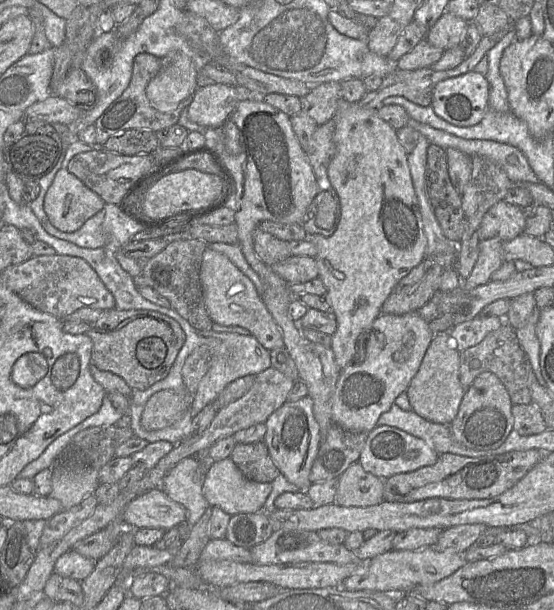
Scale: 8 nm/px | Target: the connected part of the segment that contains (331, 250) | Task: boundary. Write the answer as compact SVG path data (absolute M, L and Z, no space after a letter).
M342 98L333 120L335 153L327 174L339 198L340 220L331 236L314 234L308 235L307 239L316 247L318 277L326 288L327 301L336 317L337 329L332 335L331 349L337 366L342 370L355 361L359 340L381 313L381 307L393 288L425 258L427 238L406 151L398 139L397 130L381 119L377 110L363 108Z

